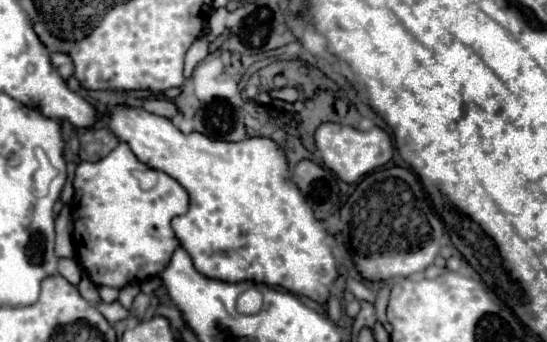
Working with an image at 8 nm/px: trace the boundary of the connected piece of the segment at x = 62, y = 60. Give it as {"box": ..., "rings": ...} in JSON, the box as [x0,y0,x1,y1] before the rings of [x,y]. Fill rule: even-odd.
{"box":[50,53,74,79],"rings":[[[52,53],[50,59],[52,59],[52,65],[58,69],[58,73],[60,73],[64,79],[72,77],[74,67],[72,67],[72,59],[68,59],[68,55],[64,55],[64,53]]]}

